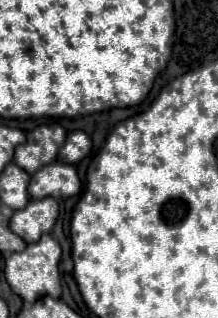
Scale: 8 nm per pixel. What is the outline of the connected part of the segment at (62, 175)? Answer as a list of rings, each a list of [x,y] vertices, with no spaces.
[[[51,162],[37,170],[29,182],[31,198],[69,198],[81,190],[77,170],[65,162]]]

